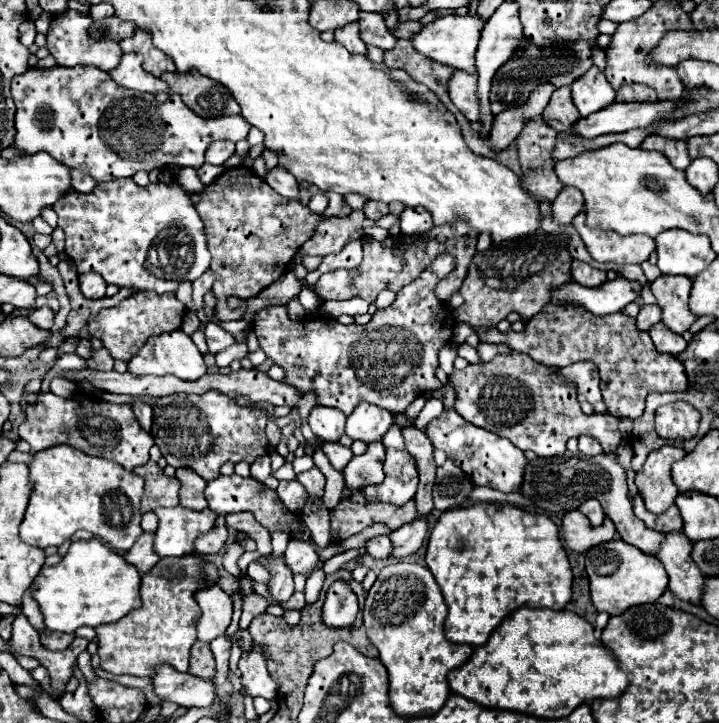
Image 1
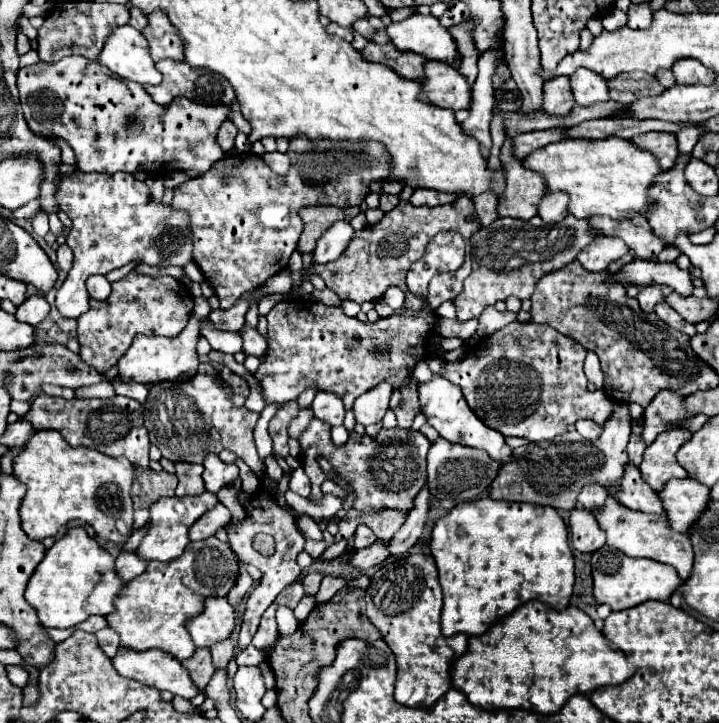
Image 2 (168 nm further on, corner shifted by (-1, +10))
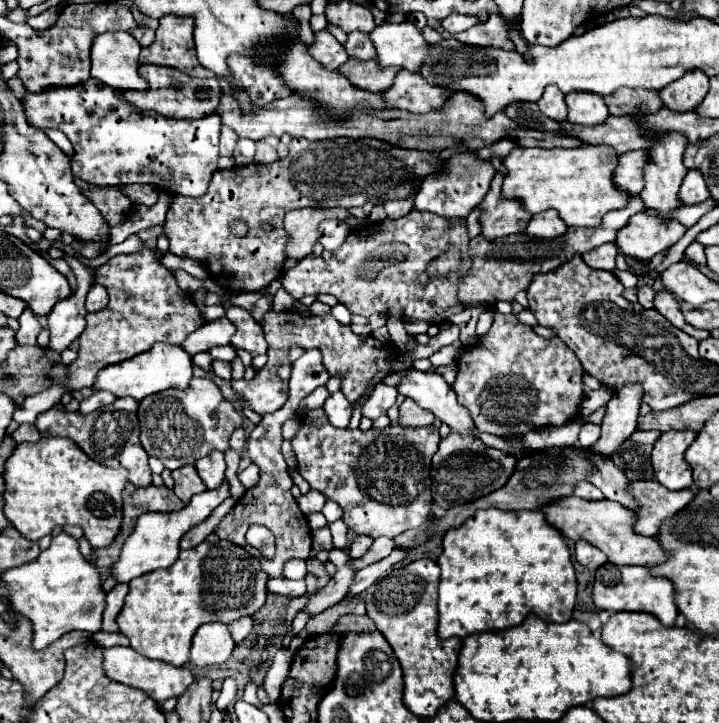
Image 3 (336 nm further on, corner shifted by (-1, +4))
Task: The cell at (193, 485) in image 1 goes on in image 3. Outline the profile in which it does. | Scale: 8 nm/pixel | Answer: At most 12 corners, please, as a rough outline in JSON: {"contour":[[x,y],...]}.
{"contour":[[193,465],[173,471],[173,491],[185,505],[207,489]]}

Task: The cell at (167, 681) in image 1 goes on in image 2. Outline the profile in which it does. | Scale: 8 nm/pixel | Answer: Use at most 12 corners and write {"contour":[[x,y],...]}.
{"contour":[[119,649],[113,665],[143,685],[185,699],[201,693],[165,651]]}

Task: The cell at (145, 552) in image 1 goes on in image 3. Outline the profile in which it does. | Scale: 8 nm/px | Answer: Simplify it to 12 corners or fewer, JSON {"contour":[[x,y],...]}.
{"contour":[[127,585],[107,593],[103,631],[119,631],[115,619],[123,609]]}

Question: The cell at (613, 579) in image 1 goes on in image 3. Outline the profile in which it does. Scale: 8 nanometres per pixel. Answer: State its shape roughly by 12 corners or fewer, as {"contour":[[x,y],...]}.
{"contour":[[647,567],[597,569],[593,601],[675,625],[675,589]]}

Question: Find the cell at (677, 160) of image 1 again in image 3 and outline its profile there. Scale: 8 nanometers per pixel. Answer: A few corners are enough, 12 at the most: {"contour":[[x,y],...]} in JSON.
{"contour":[[647,151],[619,157],[613,185],[619,191],[641,193]]}

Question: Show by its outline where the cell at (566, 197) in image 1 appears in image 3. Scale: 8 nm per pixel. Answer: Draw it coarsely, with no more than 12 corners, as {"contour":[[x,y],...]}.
{"contour":[[557,211],[533,215],[525,233],[555,239],[567,231]]}

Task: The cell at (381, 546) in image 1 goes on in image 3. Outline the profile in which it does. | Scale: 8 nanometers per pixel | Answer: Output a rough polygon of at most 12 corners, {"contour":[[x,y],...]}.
{"contour":[[367,535],[355,537],[349,555],[353,559],[367,553],[373,539]]}

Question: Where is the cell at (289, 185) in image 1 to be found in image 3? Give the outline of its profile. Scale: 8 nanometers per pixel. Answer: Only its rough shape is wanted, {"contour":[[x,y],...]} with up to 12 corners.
{"contour":[[257,141],[255,163],[277,161],[275,147]]}

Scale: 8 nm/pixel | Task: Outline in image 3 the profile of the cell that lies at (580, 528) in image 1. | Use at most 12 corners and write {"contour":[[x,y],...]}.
{"contour":[[575,543],[575,559],[595,571],[607,563],[607,555],[597,547]]}

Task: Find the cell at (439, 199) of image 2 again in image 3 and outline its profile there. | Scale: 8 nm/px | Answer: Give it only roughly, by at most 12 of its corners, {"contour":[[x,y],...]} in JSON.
{"contour":[[473,155],[447,159],[425,179],[415,209],[465,219],[495,169]]}

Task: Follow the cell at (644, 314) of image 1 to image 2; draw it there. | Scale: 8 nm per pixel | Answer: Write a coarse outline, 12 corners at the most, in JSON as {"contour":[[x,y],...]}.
{"contour":[[645,287],[637,297],[643,313],[665,297],[659,287]]}

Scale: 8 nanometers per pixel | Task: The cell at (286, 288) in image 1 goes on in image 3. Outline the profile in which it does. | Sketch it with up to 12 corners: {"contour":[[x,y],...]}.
{"contour":[[225,317],[201,325],[181,347],[193,357],[227,345],[235,325]]}

